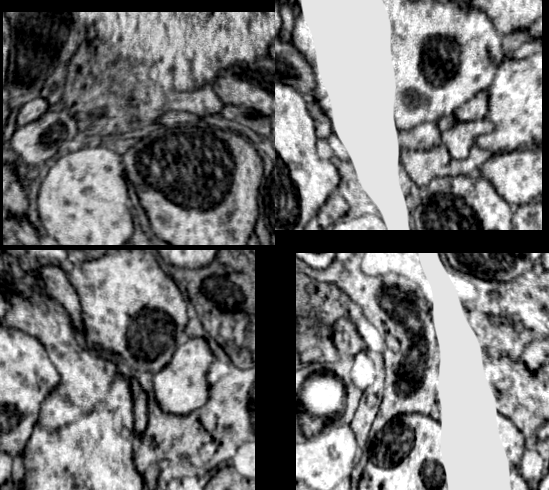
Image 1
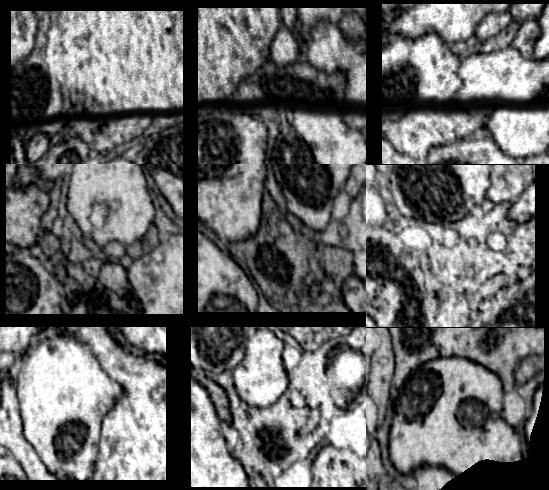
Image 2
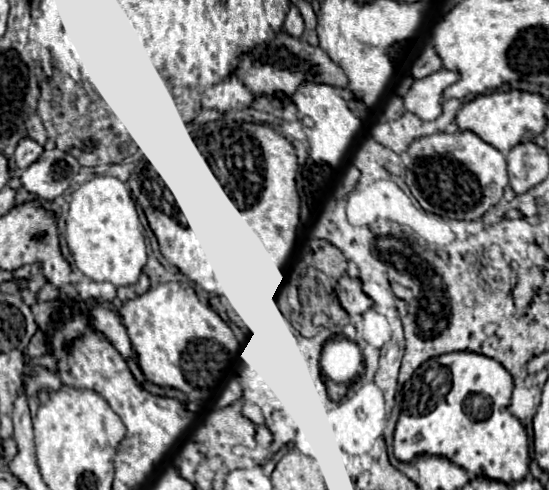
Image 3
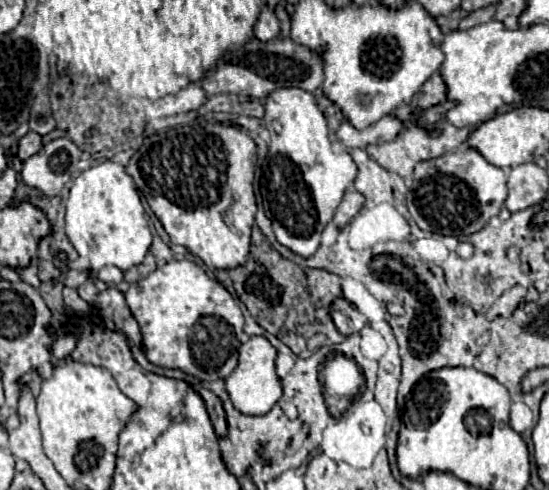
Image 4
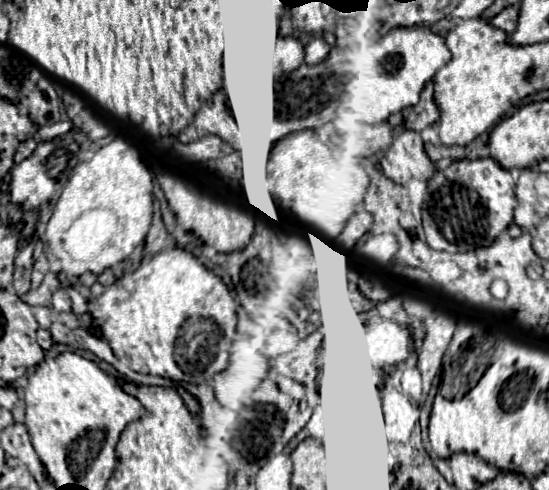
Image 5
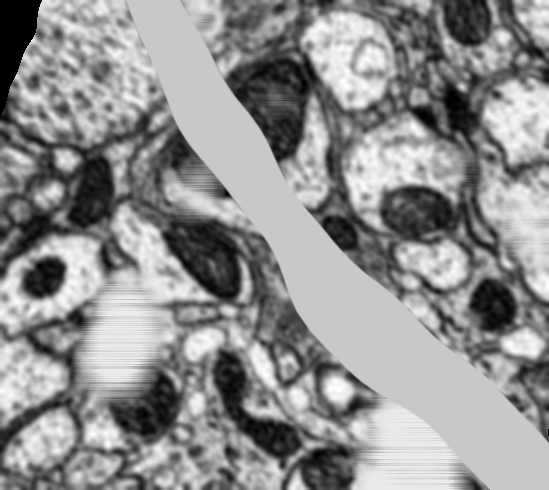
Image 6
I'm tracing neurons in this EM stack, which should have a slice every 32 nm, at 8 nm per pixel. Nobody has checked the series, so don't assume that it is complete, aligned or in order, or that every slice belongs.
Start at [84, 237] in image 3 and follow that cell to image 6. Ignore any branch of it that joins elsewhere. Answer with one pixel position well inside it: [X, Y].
[358, 56]

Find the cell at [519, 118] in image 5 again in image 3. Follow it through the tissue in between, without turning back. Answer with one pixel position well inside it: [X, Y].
[499, 120]

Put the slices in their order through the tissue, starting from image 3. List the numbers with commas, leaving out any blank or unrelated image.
3, 1, 4, 2, 6, 5

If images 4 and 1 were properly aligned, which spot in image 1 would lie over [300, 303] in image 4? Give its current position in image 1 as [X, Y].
[302, 316]

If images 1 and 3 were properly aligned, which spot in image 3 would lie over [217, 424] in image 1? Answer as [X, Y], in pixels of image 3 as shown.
[265, 412]

